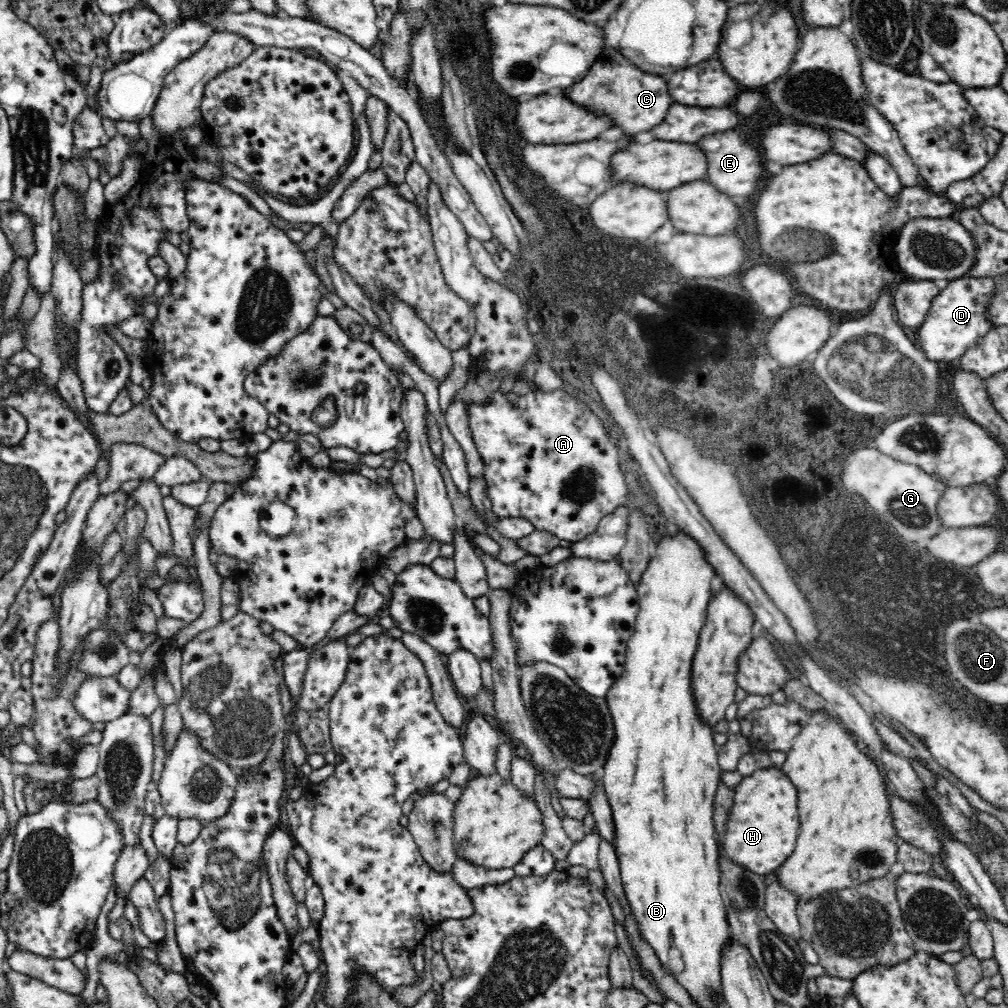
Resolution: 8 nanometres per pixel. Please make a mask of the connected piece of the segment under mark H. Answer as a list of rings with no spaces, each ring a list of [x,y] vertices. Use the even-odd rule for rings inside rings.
[[[756,769],[734,789],[734,804],[726,822],[724,842],[719,841],[722,855],[737,866],[758,875],[775,872],[791,855],[798,836],[798,812],[796,812],[796,788],[777,769]]]

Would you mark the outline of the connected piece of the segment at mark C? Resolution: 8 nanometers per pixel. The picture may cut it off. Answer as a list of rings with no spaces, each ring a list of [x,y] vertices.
[[[607,46],[600,50],[600,55],[590,66],[582,82],[572,84],[566,92],[574,105],[592,110],[594,114],[606,114],[614,126],[619,126],[624,135],[635,136],[640,132],[652,130],[664,122],[666,112],[672,104],[672,98],[666,88],[666,80],[660,75],[644,72],[616,50]]]

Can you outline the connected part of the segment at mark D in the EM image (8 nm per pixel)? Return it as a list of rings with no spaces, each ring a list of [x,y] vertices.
[[[963,276],[953,279],[940,290],[931,302],[924,323],[919,327],[920,348],[928,360],[956,360],[968,348],[972,348],[993,325],[985,318],[988,302],[994,292],[995,278],[972,278]]]

